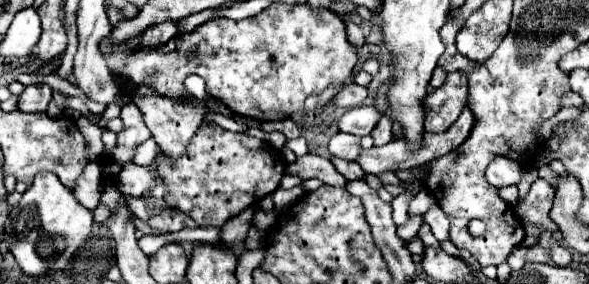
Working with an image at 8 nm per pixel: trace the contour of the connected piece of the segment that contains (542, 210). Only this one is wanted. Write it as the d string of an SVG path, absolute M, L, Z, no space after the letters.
M537 179L531 185L525 199L517 201L517 205L515 205L517 219L523 225L531 223L545 231L559 231L559 227L549 217L549 211L553 207L553 197L555 197L555 189L545 179Z

